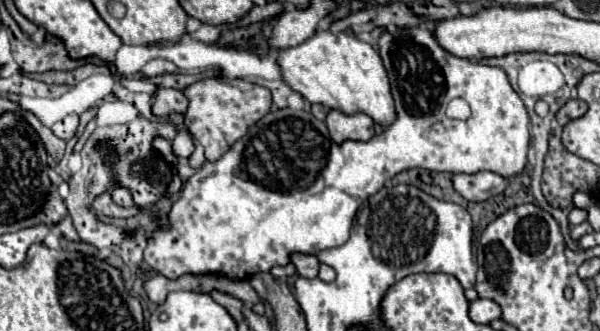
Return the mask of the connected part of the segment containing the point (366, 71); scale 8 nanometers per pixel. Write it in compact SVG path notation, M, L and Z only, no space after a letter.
M330 29L318 31L308 43L278 51L276 63L280 65L282 79L310 103L340 109L346 115L362 111L382 127L388 127L392 119L396 119L382 59L370 43L358 39L354 33L332 33Z

